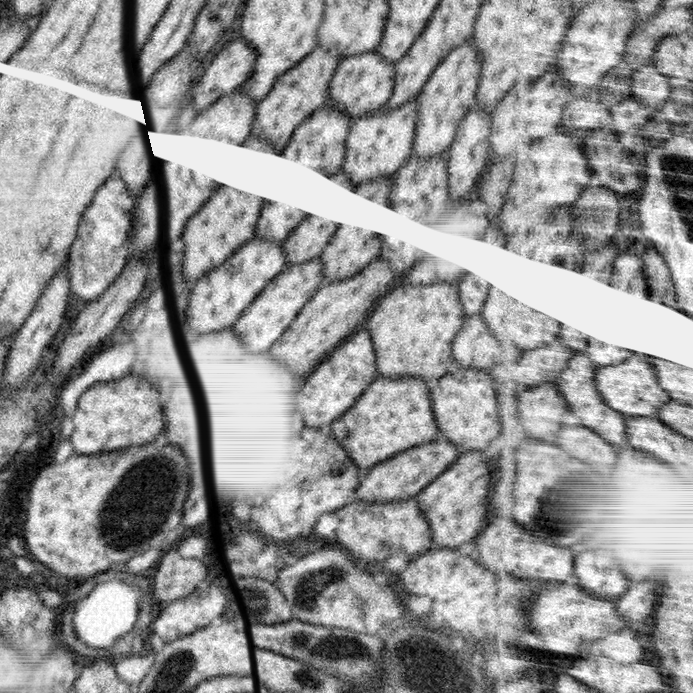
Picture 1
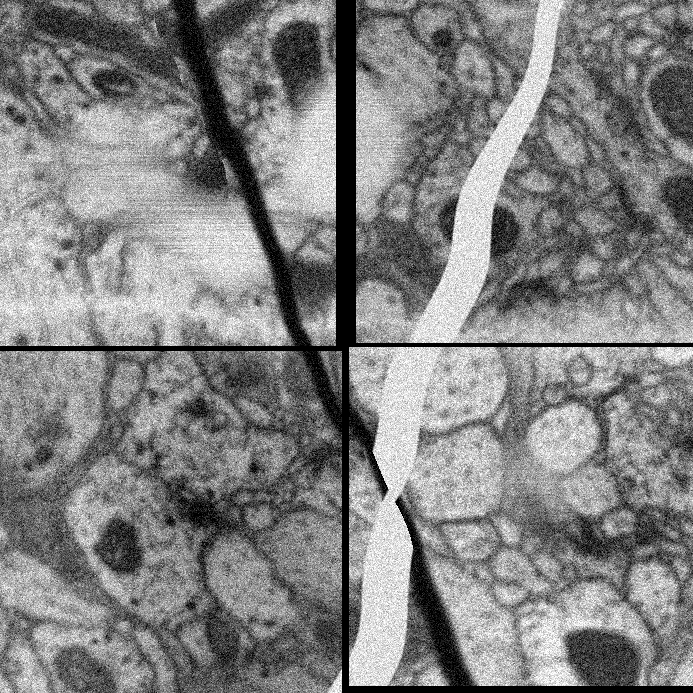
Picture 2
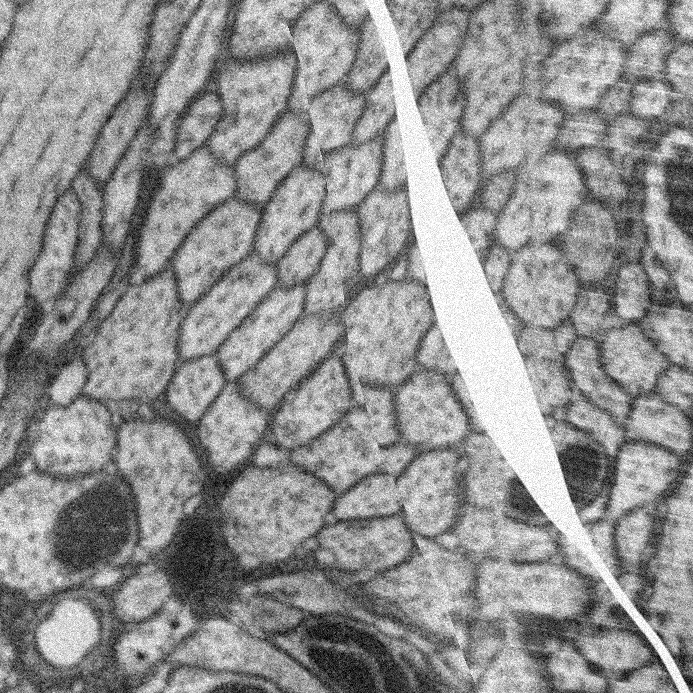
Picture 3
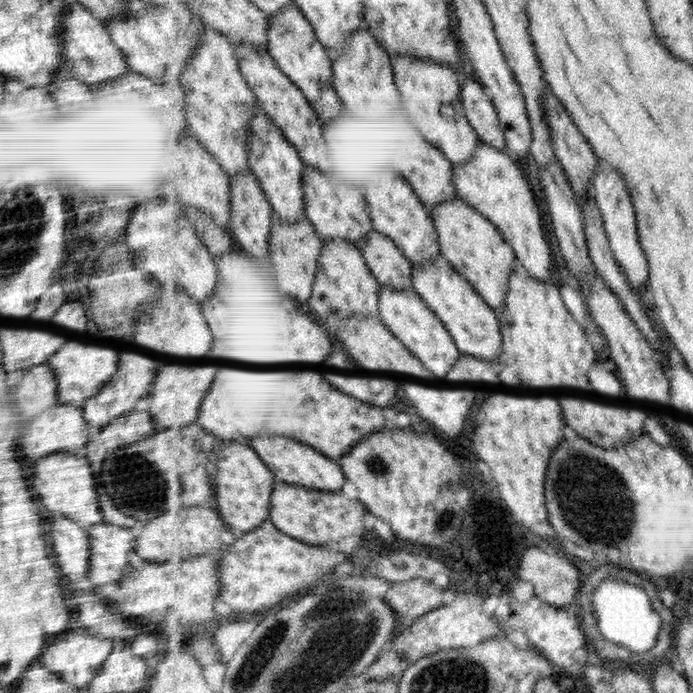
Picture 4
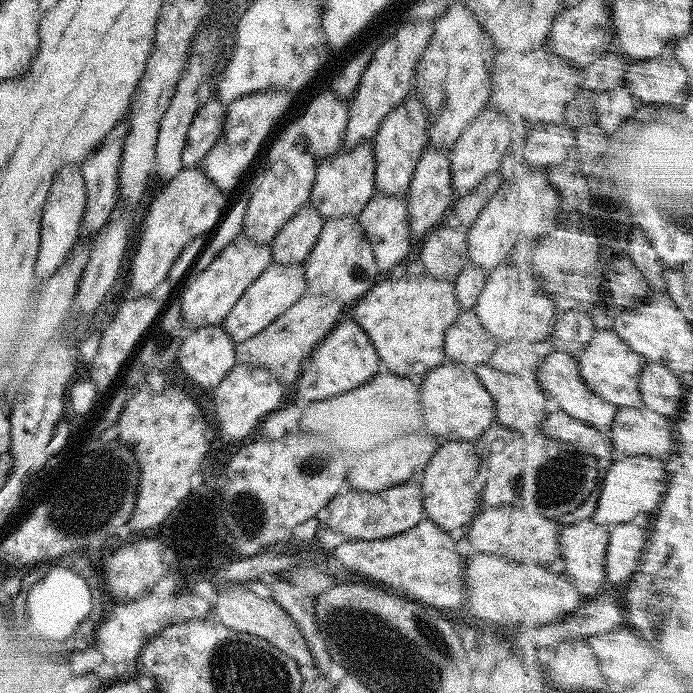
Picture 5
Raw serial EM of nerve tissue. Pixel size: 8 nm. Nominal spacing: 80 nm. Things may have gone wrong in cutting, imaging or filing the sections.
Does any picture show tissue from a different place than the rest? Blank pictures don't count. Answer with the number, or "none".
2

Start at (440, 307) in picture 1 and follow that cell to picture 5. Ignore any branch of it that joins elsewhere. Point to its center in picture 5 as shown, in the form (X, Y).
(406, 318)

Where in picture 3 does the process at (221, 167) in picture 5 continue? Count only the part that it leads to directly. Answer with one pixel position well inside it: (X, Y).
(256, 91)

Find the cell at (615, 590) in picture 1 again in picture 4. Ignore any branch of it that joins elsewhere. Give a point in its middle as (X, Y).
(107, 547)

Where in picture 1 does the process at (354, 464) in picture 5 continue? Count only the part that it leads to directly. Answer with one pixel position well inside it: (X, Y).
(403, 478)

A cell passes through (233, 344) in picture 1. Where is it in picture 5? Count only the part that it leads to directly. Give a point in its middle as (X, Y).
(207, 354)

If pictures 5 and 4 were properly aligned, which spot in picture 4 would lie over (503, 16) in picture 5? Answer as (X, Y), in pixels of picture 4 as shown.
(180, 53)

